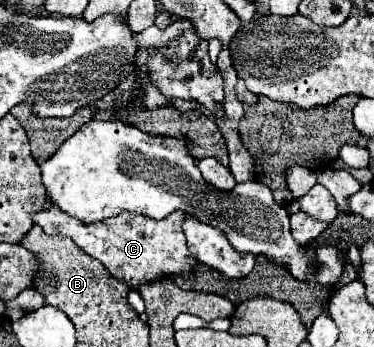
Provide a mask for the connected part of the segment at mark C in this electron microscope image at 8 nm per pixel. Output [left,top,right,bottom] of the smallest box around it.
[32,201,196,289]

